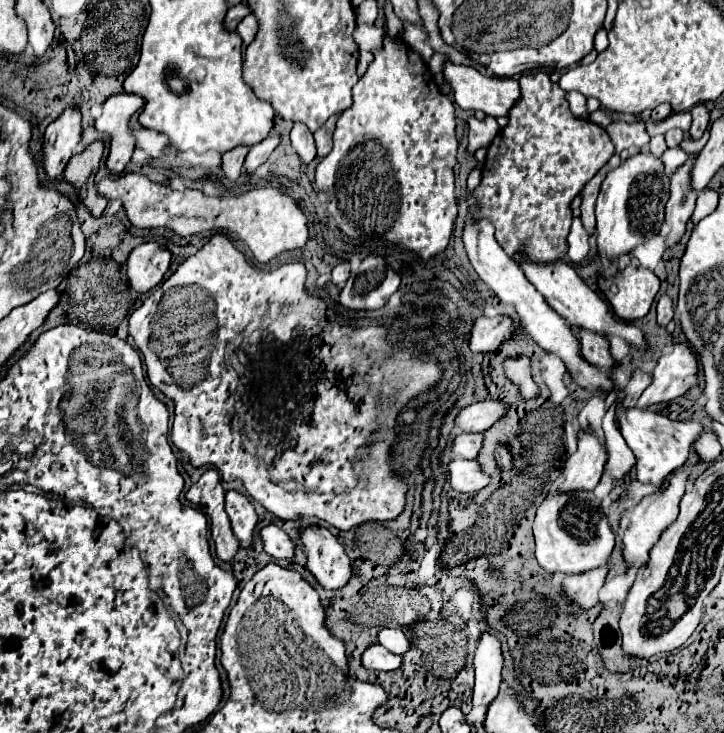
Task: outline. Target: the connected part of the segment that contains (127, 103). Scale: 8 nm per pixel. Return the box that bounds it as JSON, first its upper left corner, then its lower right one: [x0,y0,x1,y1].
[94,95,144,175]

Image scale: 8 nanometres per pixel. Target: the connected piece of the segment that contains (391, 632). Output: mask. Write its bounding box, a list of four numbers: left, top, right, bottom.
[378,629,412,653]

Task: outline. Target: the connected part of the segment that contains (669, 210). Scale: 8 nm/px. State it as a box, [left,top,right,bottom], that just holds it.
[666,157,696,249]

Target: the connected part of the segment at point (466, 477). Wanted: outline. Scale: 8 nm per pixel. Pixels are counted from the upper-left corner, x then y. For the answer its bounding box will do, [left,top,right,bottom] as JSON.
[448,459,488,493]

